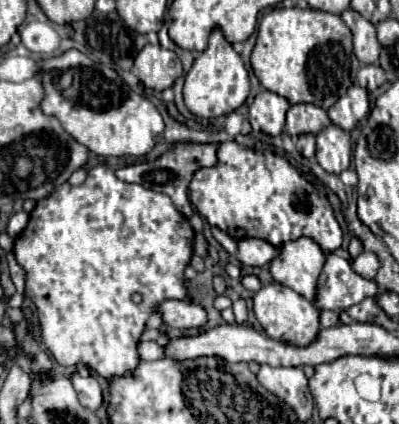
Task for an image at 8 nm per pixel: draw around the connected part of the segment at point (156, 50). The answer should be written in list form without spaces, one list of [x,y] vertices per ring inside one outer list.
[[[145,45],[135,57],[131,71],[143,81],[145,87],[163,91],[183,75],[183,65],[177,53],[163,49],[161,45]]]

